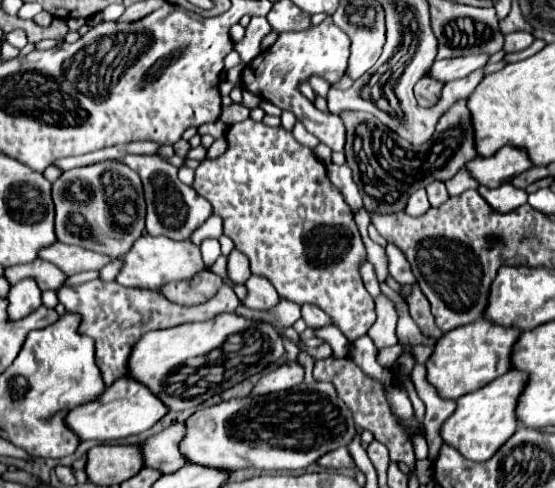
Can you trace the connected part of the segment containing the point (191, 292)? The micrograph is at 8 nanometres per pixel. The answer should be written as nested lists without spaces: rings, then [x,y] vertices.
[[[200,271],[198,275],[194,275],[188,281],[174,281],[168,283],[160,289],[160,293],[166,299],[172,299],[172,303],[180,303],[184,307],[192,307],[192,305],[200,305],[208,299],[212,299],[212,295],[216,295],[216,291],[220,289],[222,279],[210,271]]]

